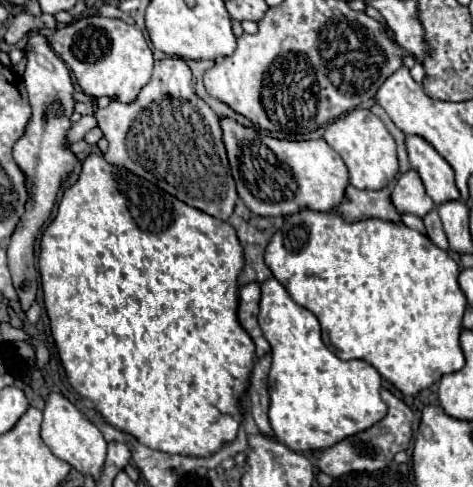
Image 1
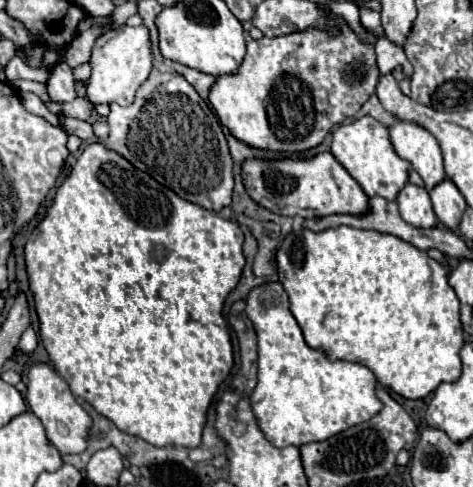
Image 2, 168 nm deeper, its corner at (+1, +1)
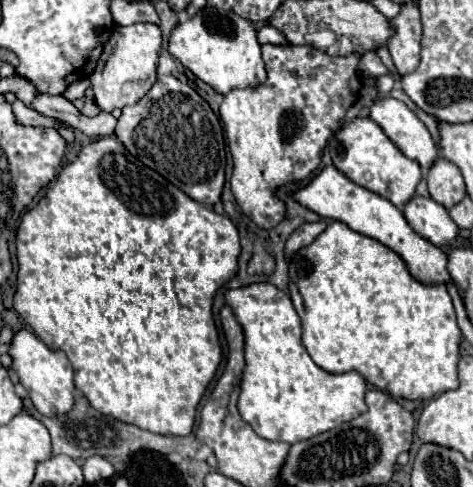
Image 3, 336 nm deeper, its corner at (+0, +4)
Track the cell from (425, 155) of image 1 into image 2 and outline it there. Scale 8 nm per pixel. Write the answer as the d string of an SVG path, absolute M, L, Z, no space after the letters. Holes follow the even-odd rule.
M396 122L390 128L390 140L396 154L408 160L422 176L426 190L432 190L446 180L440 146L428 130L414 122Z

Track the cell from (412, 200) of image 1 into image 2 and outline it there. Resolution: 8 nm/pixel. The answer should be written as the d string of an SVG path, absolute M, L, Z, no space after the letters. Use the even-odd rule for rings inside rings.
M406 184L400 192L398 192L398 210L400 216L418 228L432 228L436 226L436 214L432 210L432 202L430 202L430 194L426 192L426 188L416 186L416 184Z

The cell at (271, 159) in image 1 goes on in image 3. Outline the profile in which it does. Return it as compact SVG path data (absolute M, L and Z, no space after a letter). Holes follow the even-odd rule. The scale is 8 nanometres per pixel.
M333 165L325 167L305 189L297 191L295 199L301 205L305 205L307 209L319 213L321 217L343 221L353 231L357 231L361 235L367 235L371 239L377 239L379 243L387 245L391 251L395 251L405 261L409 273L417 281L421 281L425 285L449 285L449 283L453 283L451 275L447 271L447 255L439 247L435 247L433 243L419 237L409 227L403 213L391 201L387 201L381 195L353 183L341 171L337 171Z

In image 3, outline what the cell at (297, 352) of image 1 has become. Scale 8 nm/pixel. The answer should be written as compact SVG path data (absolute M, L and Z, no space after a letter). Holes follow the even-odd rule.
M253 283L247 287L225 291L225 303L231 307L245 337L245 367L239 383L237 409L243 421L249 423L259 437L269 441L285 441L291 445L325 433L329 429L335 429L341 423L347 423L367 411L367 383L359 373L349 371L343 375L333 375L313 363L313 359L301 343L301 321L287 293L279 291L271 283Z

